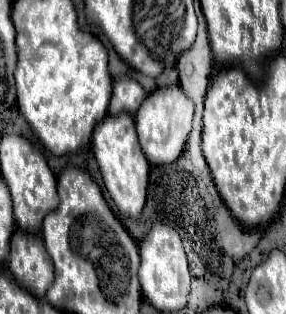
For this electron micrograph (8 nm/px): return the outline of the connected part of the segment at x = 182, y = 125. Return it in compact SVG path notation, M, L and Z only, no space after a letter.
M177 83L149 93L149 97L135 113L139 143L149 163L155 163L155 165L173 163L185 147L185 141L191 133L191 121L193 121L193 103Z

